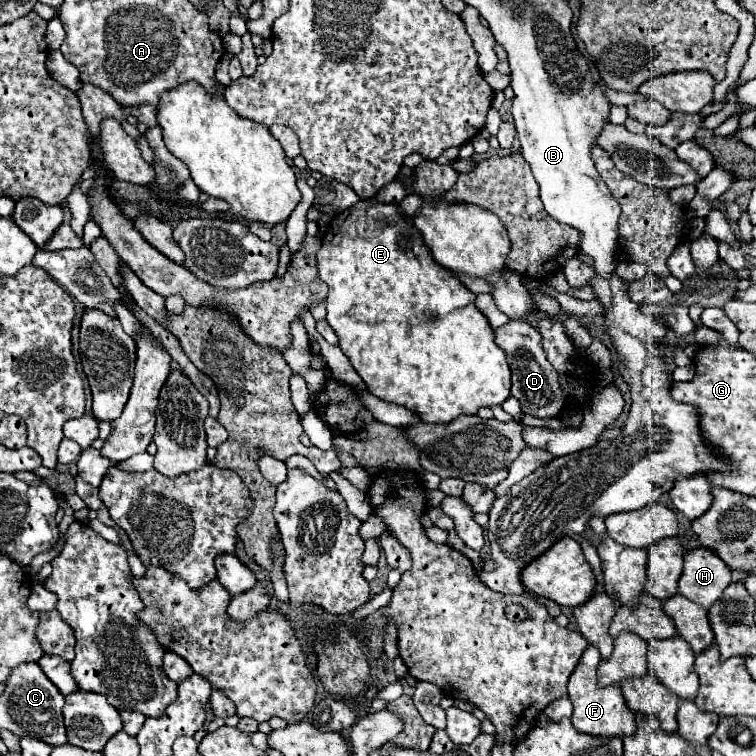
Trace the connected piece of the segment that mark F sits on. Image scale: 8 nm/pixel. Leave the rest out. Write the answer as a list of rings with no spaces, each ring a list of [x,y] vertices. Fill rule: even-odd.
[[[588,644],[584,650],[580,662],[576,664],[570,680],[568,680],[568,696],[574,704],[572,712],[572,724],[578,732],[584,734],[594,734],[594,736],[630,736],[636,732],[636,722],[634,722],[634,712],[626,706],[626,700],[622,696],[620,686],[608,686],[600,688],[596,682],[596,668],[600,662],[600,652],[596,646]]]

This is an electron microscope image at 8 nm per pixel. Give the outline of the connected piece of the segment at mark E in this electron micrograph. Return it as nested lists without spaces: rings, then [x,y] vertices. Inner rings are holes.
[[[360,200],[356,206],[340,212],[322,238],[318,274],[330,290],[326,320],[338,336],[340,350],[372,396],[408,408],[426,424],[452,422],[462,414],[476,414],[482,406],[498,406],[510,396],[506,356],[494,344],[494,332],[486,316],[474,306],[476,296],[456,276],[434,262],[422,234],[400,214],[396,204],[368,204]],[[446,314],[450,314],[450,322],[426,326]]]

